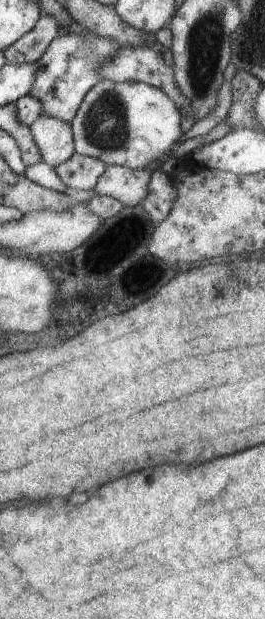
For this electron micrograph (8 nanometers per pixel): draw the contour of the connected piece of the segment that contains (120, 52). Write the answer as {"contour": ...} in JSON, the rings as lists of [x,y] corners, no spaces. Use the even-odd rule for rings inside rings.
{"contour":[[[66,33],[54,37],[35,63],[35,75],[27,94],[40,101],[39,116],[70,123],[83,96],[99,80],[144,83],[160,88],[172,99],[180,116],[188,116],[191,112],[189,100],[182,96],[174,82],[171,49],[158,43],[154,38],[146,47],[122,47],[116,41],[102,39],[94,33]]]}

